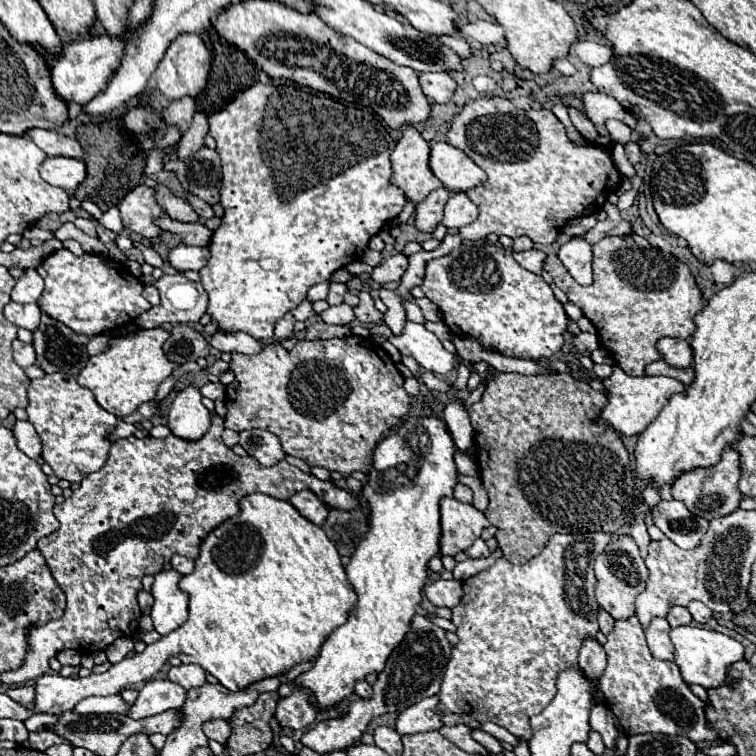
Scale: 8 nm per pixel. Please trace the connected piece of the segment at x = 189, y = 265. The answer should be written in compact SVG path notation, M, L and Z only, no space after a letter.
M179 245L169 253L169 263L177 269L177 271L199 271L201 267L205 267L205 263L209 261L211 253L209 247L191 247L191 245Z

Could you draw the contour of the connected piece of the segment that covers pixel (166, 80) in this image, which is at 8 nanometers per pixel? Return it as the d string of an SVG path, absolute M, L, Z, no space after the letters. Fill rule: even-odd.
M181 33L167 47L165 57L161 59L161 63L157 65L157 69L153 73L153 81L155 81L157 89L169 101L175 101L175 99L181 99L185 95L197 97L207 85L209 71L211 71L211 53L205 47L205 43L201 41L201 37L195 33Z

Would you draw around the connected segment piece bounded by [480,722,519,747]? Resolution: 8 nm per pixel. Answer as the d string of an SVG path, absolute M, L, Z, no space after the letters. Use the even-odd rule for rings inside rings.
M492 722L481 723L480 727L483 731L498 739L500 742L507 742L513 747L517 746L518 739L505 728L498 726Z

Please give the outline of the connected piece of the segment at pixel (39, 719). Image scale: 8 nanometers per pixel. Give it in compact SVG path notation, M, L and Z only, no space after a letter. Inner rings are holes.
M38 713L33 714L29 719L25 719L25 727L27 731L47 731L47 729L53 729L53 725L57 721L57 716Z

